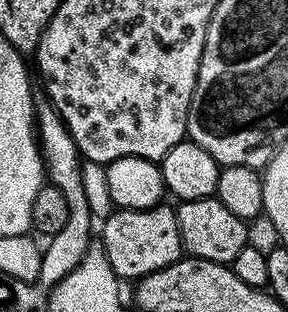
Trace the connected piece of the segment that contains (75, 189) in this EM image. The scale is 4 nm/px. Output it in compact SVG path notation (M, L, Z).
M34 94L33 118L48 182L57 187L59 193L63 193L63 198L67 201L67 225L63 225L63 229L59 229L59 233L51 236L48 240L49 248L47 246L44 248L41 257L40 282L45 282L46 288L52 289L57 286L60 279L67 277L67 273L71 273L71 269L75 269L75 265L79 265L79 261L83 261L83 257L89 252L95 239L95 217L87 205L87 193L81 184L81 168L83 166L81 154L78 153L67 125L61 120L60 113L54 109L53 102L49 100L48 95Z

